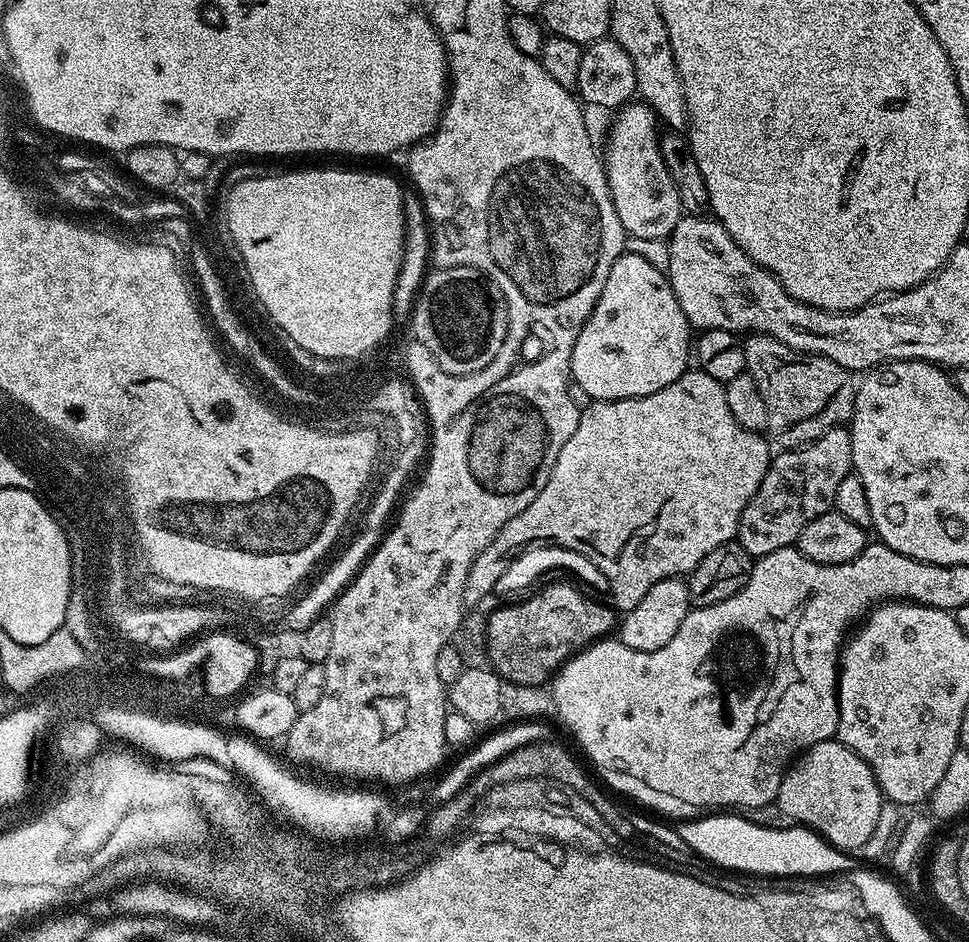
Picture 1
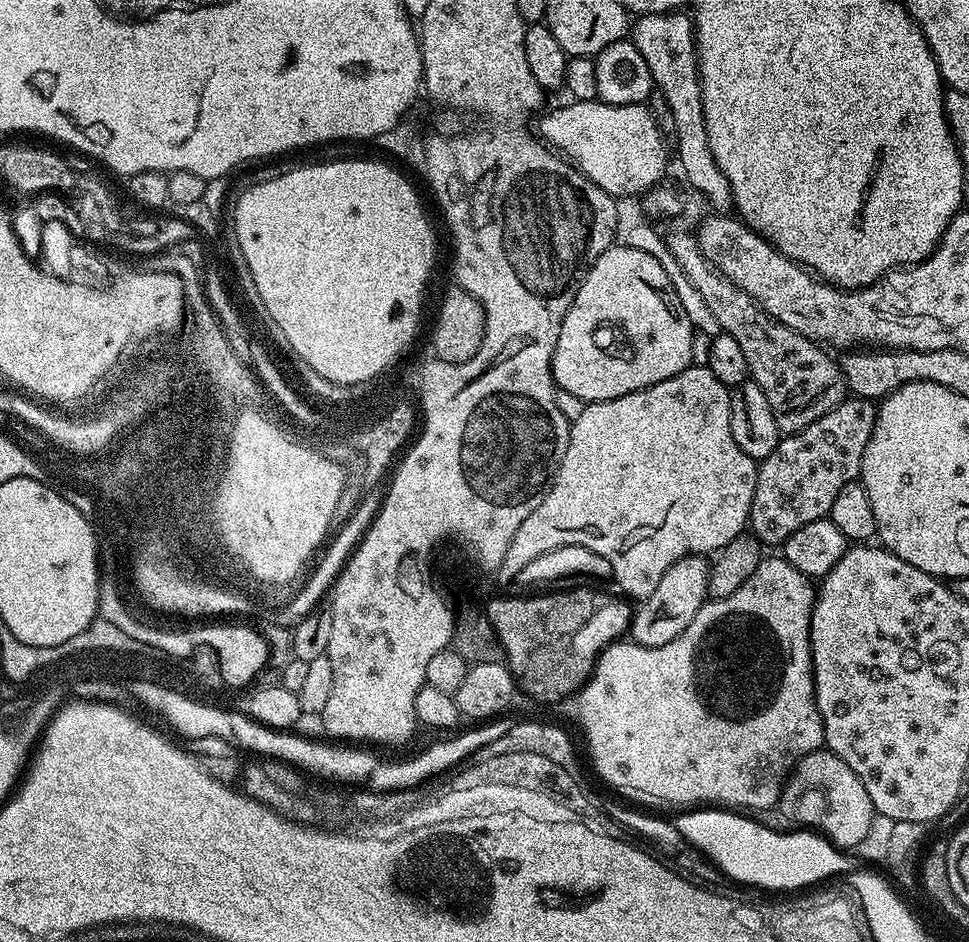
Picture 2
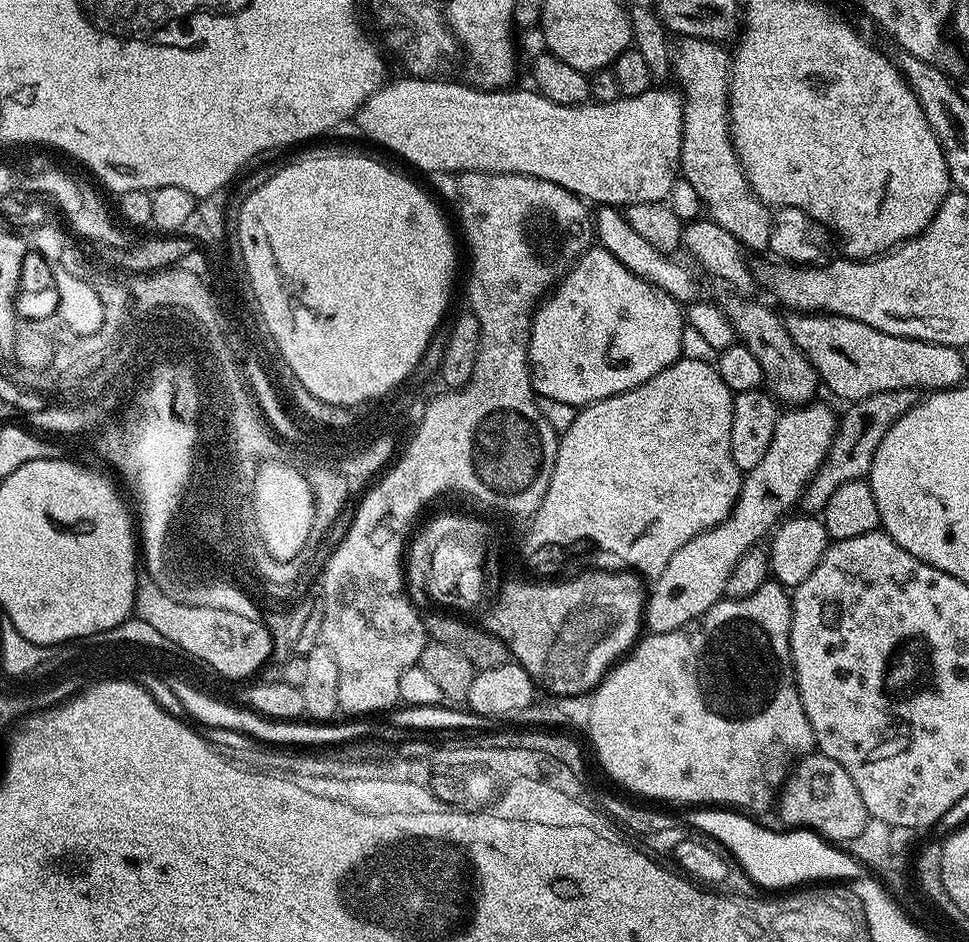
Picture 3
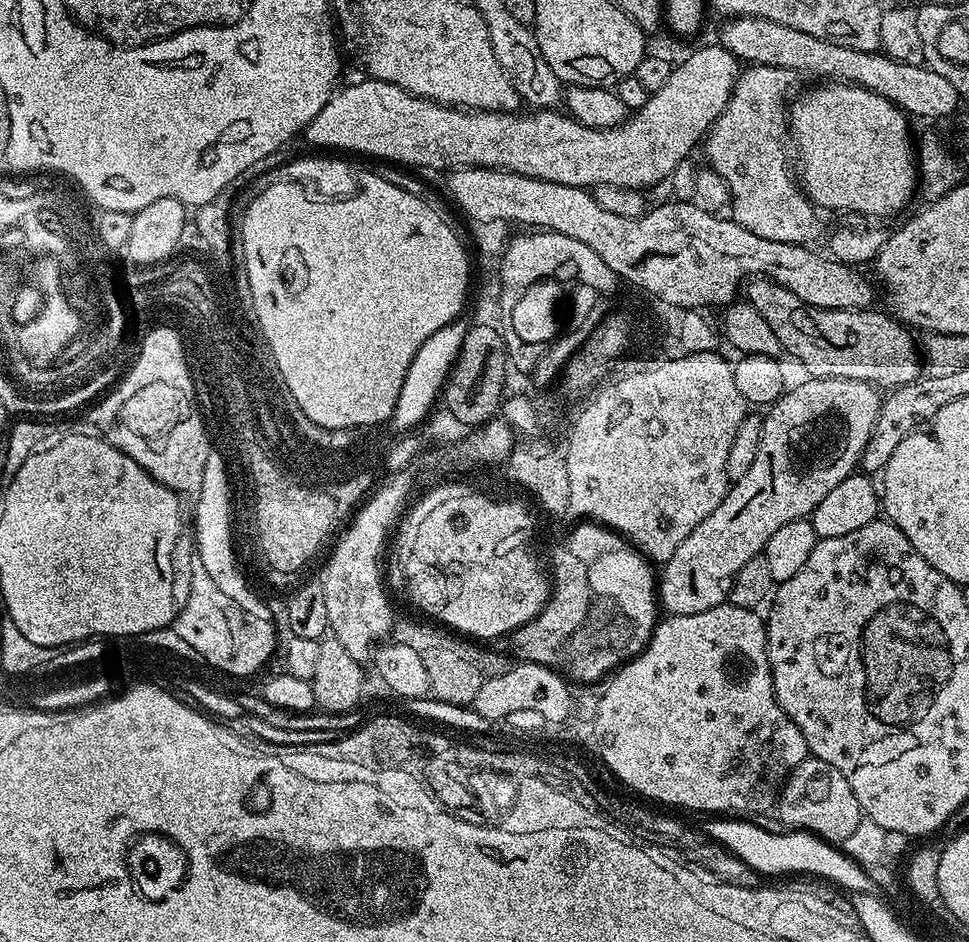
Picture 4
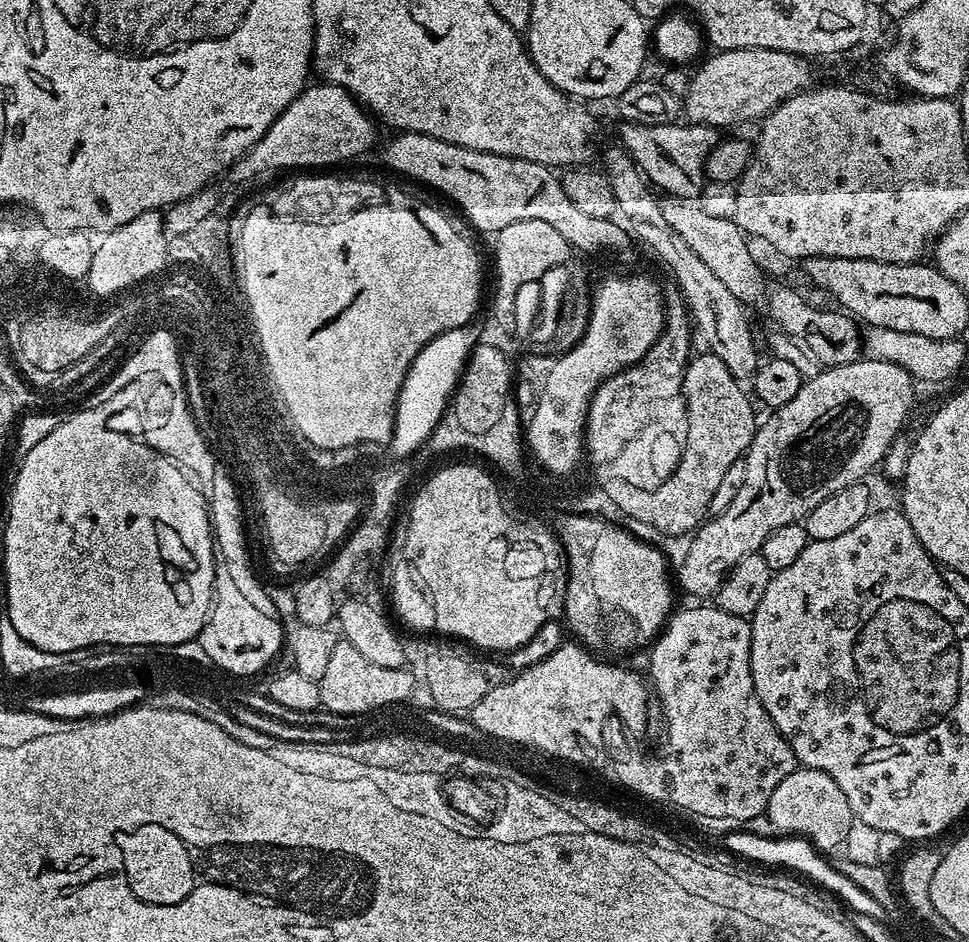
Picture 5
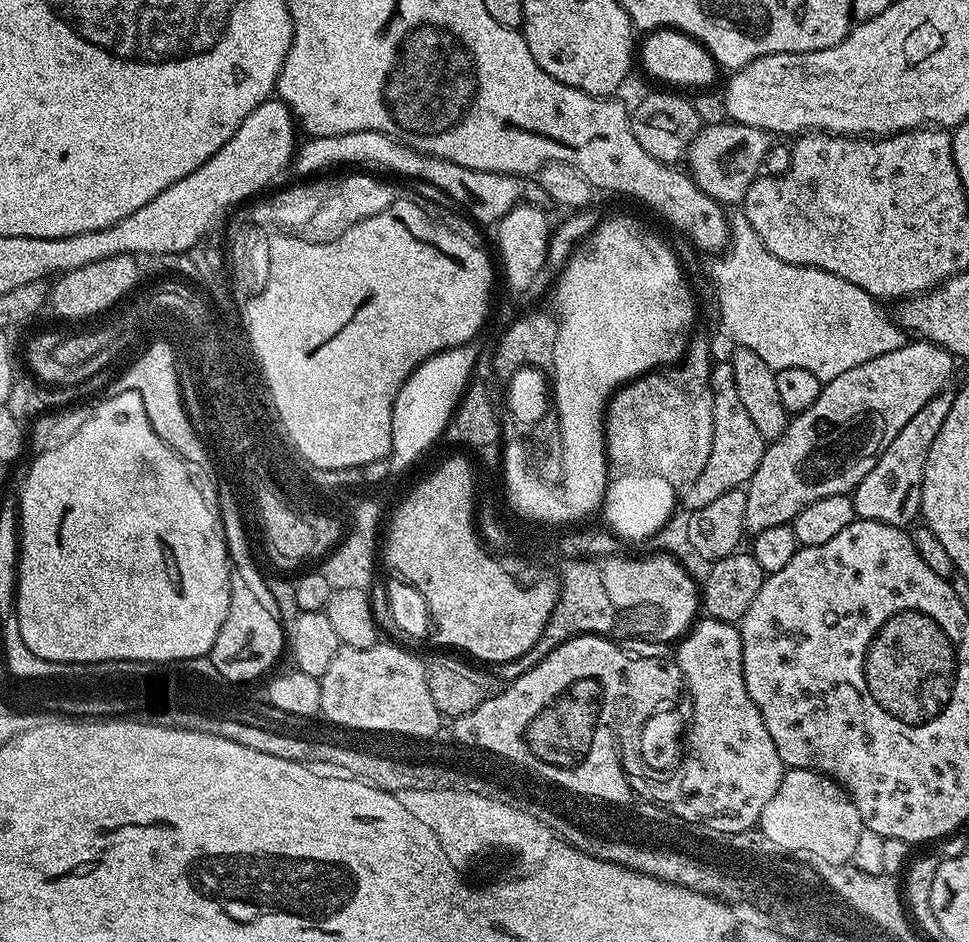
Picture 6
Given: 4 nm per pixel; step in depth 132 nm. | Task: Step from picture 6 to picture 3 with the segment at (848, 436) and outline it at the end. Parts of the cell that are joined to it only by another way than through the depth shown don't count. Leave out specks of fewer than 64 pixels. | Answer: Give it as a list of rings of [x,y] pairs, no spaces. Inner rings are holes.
[[[809,402],[792,406],[779,413],[774,426],[774,442],[770,442],[766,458],[762,458],[762,462],[758,462],[758,466],[754,466],[754,470],[750,470],[743,477],[732,513],[718,526],[690,538],[690,542],[686,542],[686,546],[682,546],[682,550],[678,550],[678,554],[674,554],[674,558],[666,562],[666,570],[662,570],[662,574],[651,581],[652,588],[650,584],[643,618],[649,633],[678,630],[692,620],[699,620],[702,614],[706,614],[706,610],[713,608],[724,596],[726,582],[730,579],[734,566],[738,566],[738,558],[742,558],[742,554],[746,554],[751,548],[757,547],[761,543],[760,539],[764,535],[765,539],[780,521],[799,505],[801,496],[812,480],[812,475],[822,466],[836,437],[837,413],[832,413],[830,405],[820,403]]]

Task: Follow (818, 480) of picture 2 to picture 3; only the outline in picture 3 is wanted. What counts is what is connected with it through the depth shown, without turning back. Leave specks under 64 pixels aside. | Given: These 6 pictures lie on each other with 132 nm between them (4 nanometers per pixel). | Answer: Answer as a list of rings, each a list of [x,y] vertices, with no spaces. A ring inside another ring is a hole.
[[[917,389],[886,390],[882,394],[874,394],[870,398],[849,403],[848,408],[839,417],[836,426],[836,437],[822,462],[822,466],[812,475],[808,488],[800,498],[799,507],[808,514],[823,513],[826,502],[842,482],[862,480],[872,469],[872,459],[882,442],[886,438],[886,430],[894,426],[894,422],[908,408],[913,408],[918,399]]]

